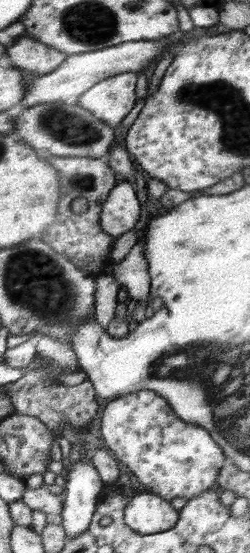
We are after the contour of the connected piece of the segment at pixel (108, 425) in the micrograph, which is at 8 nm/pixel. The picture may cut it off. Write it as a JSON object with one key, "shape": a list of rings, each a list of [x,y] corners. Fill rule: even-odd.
{"shape":[[[137,391],[115,397],[106,404],[101,432],[115,458],[134,474],[141,490],[149,490],[165,500],[203,494],[219,478],[227,456],[213,442],[209,430],[189,424],[174,413],[166,397],[153,391]]]}

